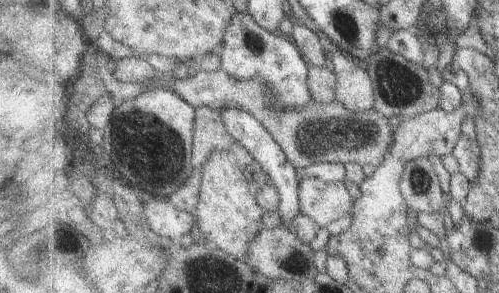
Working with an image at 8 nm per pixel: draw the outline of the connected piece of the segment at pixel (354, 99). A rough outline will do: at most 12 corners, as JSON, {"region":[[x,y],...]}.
{"region":[[336,48],[336,100],[351,111],[376,99],[365,64]]}

